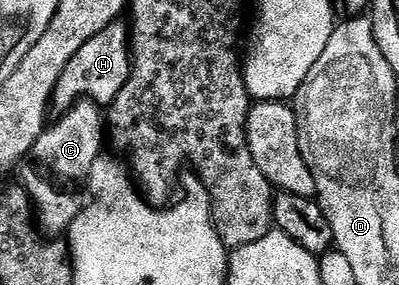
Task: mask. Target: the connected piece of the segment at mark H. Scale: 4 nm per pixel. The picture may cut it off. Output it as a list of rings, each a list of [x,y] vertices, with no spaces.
[[[118,21],[95,33],[95,37],[91,37],[91,41],[87,41],[87,45],[83,45],[79,53],[71,57],[71,61],[67,61],[53,90],[51,107],[54,112],[67,112],[82,101],[95,103],[105,109],[116,101],[123,85],[127,85],[131,66],[131,41],[126,24],[125,27],[123,24],[124,22]]]

